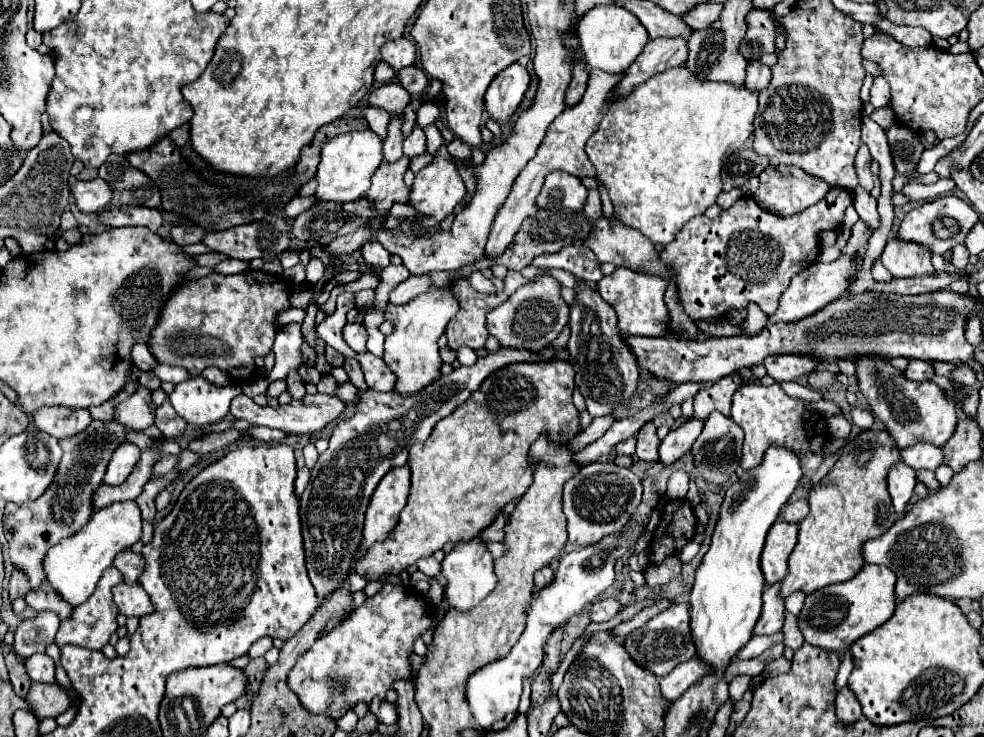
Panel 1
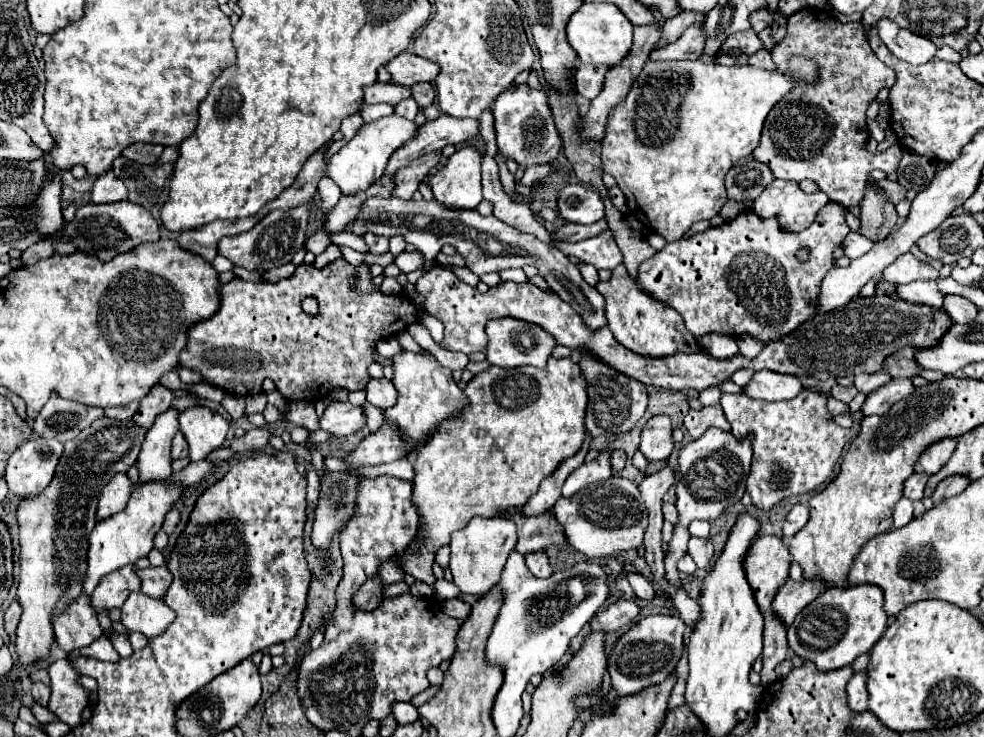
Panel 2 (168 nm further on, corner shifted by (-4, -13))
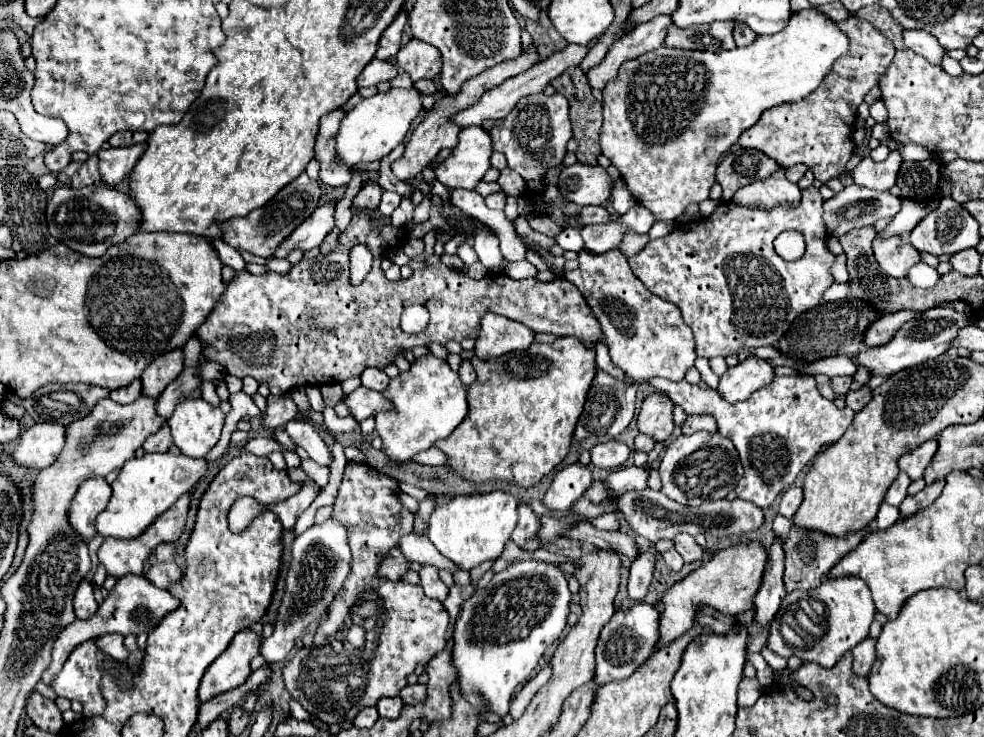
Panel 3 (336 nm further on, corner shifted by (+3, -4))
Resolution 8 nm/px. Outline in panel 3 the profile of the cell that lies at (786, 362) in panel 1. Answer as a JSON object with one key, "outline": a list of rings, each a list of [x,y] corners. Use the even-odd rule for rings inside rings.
{"outline":[[[750,356],[744,362],[738,362],[736,366],[728,368],[726,374],[720,376],[716,392],[730,404],[746,400],[754,390],[762,388],[762,384],[768,384],[774,380],[774,368],[770,362]]]}

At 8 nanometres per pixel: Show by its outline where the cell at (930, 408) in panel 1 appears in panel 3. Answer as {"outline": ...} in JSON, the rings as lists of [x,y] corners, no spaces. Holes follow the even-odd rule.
{"outline":[[[932,438],[932,440],[926,440],[924,444],[918,446],[918,450],[912,450],[904,456],[900,456],[898,460],[898,466],[902,472],[906,472],[910,476],[910,480],[918,480],[924,476],[924,470],[926,466],[930,464],[934,452],[938,448],[938,442]]]}

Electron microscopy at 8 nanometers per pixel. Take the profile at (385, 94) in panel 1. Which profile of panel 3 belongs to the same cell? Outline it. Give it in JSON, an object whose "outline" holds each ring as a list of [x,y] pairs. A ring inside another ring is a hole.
{"outline":[[[372,58],[372,60],[368,62],[368,66],[364,68],[364,72],[358,76],[358,86],[360,86],[360,88],[376,86],[378,82],[392,80],[396,74],[398,74],[398,70],[396,70],[394,64],[390,64],[388,60]]]}

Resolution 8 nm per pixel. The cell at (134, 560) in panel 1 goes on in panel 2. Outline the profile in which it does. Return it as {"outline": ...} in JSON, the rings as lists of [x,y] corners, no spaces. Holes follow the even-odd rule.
{"outline":[[[165,565],[163,567],[137,569],[137,575],[141,579],[141,591],[149,597],[163,597],[167,587],[171,585],[171,579],[173,579]]]}

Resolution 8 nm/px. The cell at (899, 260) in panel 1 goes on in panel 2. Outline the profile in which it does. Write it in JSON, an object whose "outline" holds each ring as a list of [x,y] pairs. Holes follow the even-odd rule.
{"outline":[[[905,253],[901,257],[897,257],[893,261],[893,265],[889,265],[883,271],[883,279],[897,285],[897,283],[911,283],[911,281],[919,281],[919,279],[935,279],[939,277],[937,269],[931,267],[929,263],[913,257],[911,253]]]}

